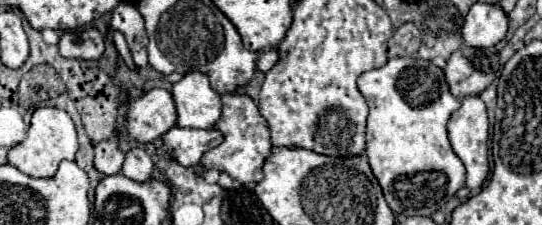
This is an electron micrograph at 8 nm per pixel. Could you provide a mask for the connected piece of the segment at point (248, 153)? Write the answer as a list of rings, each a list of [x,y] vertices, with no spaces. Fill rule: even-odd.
[[[223,94],[223,114],[215,122],[215,130],[223,134],[223,142],[211,150],[207,150],[201,156],[203,168],[215,168],[219,172],[227,172],[233,180],[239,184],[249,184],[249,182],[259,182],[263,176],[263,162],[265,156],[269,156],[271,140],[269,140],[269,126],[267,120],[259,114],[259,108],[247,94]]]

